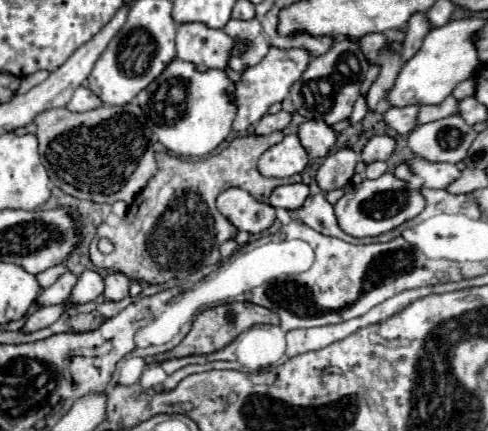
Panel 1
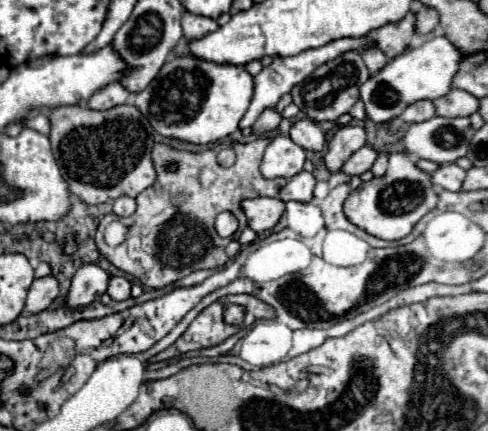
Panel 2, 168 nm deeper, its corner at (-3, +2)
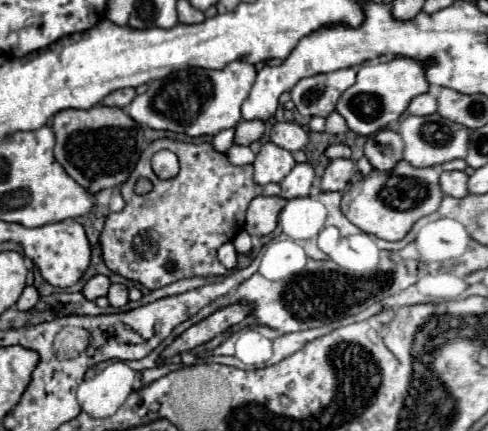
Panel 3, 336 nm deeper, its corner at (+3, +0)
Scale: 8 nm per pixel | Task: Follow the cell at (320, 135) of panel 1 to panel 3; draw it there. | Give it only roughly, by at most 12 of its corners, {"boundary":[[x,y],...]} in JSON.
{"boundary":[[296,122],[274,124],[270,140],[296,152],[308,146],[308,132]]}

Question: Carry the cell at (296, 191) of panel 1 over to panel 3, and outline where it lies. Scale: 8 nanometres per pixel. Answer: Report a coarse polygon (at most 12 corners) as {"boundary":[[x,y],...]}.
{"boundary":[[296,164],[280,182],[284,200],[308,196],[314,170]]}

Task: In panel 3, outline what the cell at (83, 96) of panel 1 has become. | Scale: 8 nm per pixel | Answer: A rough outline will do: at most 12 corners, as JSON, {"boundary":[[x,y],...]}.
{"boundary":[[122,88],[102,100],[104,106],[126,108],[136,96],[134,88]]}

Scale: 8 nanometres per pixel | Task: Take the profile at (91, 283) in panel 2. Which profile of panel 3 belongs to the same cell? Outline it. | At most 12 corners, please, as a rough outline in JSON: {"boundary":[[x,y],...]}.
{"boundary":[[106,276],[90,278],[82,294],[86,300],[106,296],[110,280]]}

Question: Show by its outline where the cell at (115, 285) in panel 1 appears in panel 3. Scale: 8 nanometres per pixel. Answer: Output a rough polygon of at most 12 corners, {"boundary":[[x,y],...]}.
{"boundary":[[112,284],[108,292],[110,306],[124,306],[128,302],[128,288]]}

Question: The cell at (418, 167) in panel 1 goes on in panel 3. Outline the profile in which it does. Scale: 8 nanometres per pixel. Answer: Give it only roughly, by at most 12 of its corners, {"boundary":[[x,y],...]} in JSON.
{"boundary":[[442,172],[442,192],[454,198],[468,194],[464,172]]}

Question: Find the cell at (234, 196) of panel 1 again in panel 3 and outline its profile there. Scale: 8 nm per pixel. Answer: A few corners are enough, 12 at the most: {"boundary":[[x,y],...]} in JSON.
{"boundary":[[256,196],[246,212],[244,230],[266,236],[276,228],[286,200]]}

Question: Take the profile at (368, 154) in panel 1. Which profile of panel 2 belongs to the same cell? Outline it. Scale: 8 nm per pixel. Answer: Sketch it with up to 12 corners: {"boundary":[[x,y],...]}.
{"boundary":[[368,146],[354,152],[340,172],[364,174],[376,160],[376,150]]}

